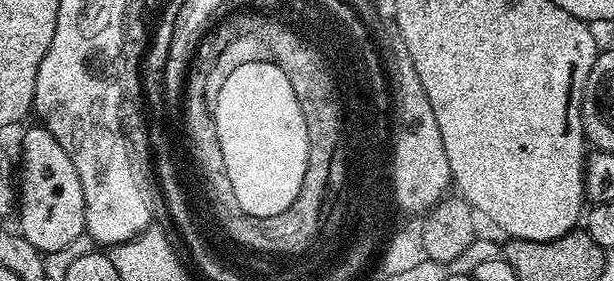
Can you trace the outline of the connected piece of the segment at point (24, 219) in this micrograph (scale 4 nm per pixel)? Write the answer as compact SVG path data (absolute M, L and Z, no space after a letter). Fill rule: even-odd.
M44 127L30 129L22 137L22 169L20 165L20 180L16 185L16 218L17 228L22 237L32 243L43 255L52 251L60 251L72 243L72 239L82 237L86 233L84 219L84 191L80 187L80 175L76 175L76 167L72 167L72 159L60 143Z

